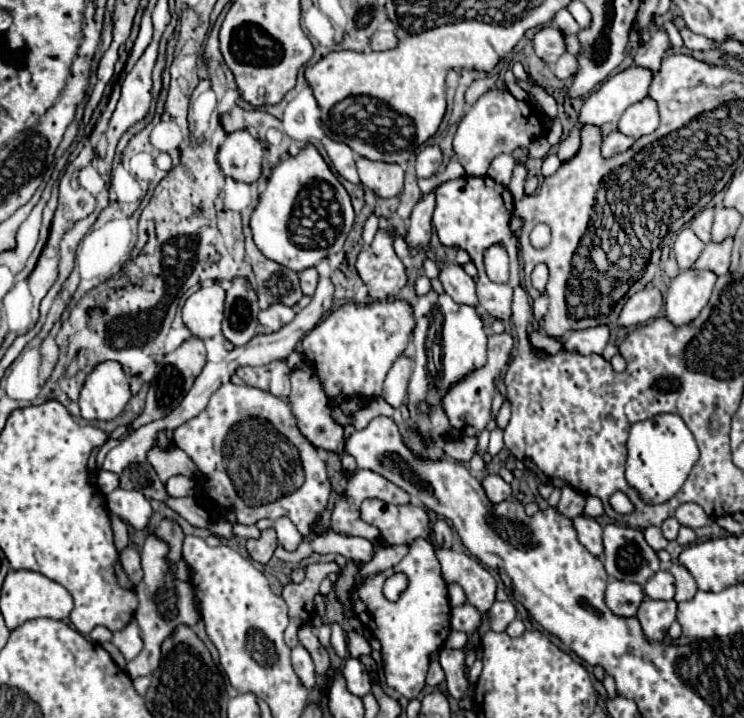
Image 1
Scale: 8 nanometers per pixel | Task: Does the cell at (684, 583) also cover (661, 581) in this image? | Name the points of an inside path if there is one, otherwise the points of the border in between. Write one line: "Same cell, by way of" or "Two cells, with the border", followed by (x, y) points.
Two cells, with the border (667, 568), (669, 570), (669, 573), (671, 573), (671, 575), (673, 575), (674, 577), (674, 584), (676, 589), (674, 600)

